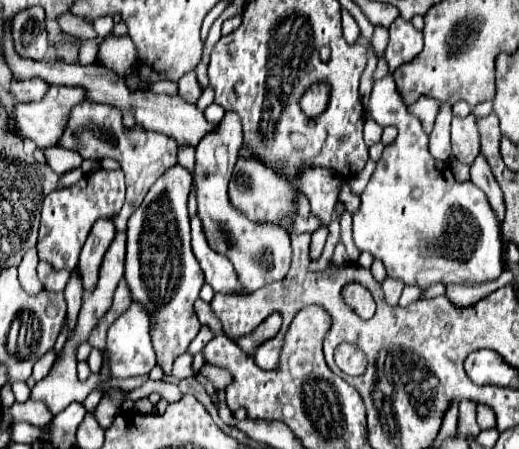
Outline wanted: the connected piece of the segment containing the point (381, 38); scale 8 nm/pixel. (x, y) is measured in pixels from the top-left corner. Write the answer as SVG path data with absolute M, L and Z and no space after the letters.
M374 28L374 36L372 36L372 50L374 50L374 56L380 58L386 50L386 44L388 44L388 30L386 28Z

